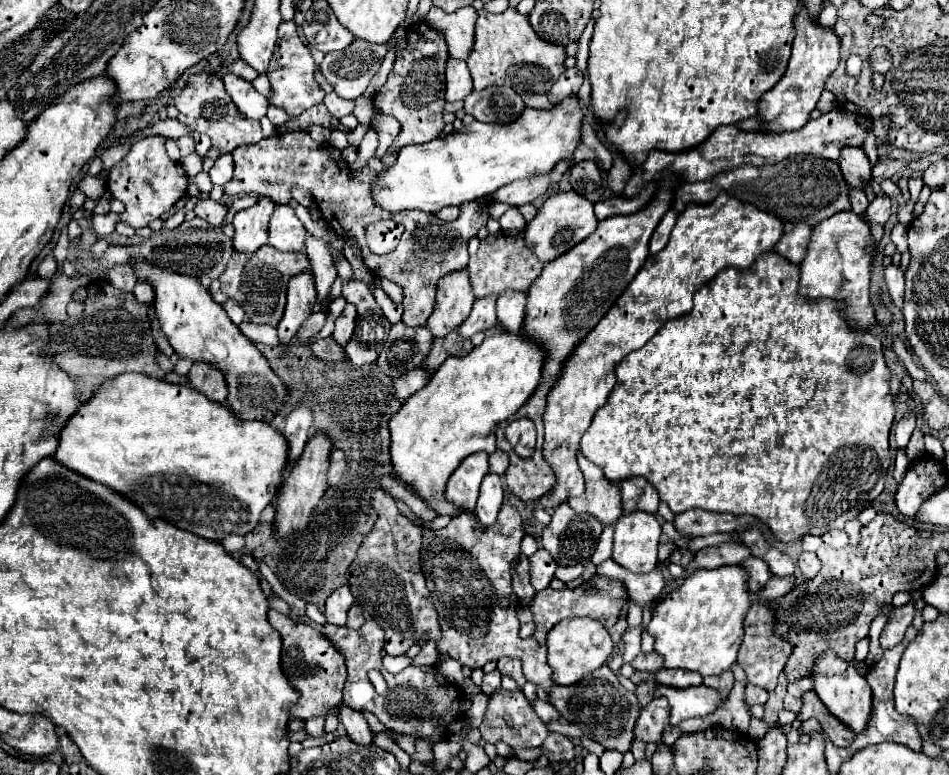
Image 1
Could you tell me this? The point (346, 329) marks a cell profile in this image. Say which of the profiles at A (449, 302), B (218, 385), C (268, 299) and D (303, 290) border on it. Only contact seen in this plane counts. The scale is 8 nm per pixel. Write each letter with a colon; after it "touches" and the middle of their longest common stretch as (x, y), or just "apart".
A: apart
B: apart
C: apart
D: apart

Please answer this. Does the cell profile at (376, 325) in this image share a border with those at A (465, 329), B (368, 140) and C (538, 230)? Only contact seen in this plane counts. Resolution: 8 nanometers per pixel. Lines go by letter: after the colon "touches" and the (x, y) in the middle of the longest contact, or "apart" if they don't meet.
A: apart
B: apart
C: apart

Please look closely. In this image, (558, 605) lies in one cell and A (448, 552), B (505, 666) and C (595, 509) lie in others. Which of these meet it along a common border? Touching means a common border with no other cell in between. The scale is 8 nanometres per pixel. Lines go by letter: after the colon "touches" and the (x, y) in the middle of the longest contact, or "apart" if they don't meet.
A: touches (537, 641)
B: apart
C: apart

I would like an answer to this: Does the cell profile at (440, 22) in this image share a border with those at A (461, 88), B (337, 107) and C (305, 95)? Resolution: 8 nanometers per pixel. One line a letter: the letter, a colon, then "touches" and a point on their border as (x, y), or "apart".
A: touches (457, 59)
B: apart
C: apart

